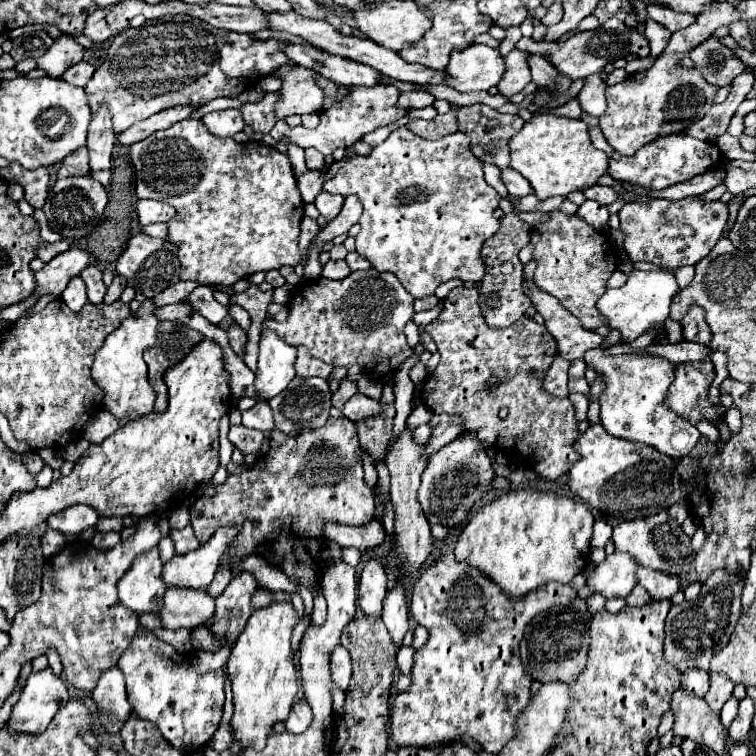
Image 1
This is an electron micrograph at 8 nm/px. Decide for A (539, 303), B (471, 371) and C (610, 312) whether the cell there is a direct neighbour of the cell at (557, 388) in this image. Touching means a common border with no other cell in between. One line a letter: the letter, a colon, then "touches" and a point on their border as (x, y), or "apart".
A: touches (564, 358)
B: touches (544, 387)
C: apart

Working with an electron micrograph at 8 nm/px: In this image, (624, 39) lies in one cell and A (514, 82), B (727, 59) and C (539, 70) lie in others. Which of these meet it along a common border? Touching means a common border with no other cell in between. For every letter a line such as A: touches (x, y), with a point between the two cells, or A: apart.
A: touches (523, 50)
B: apart
C: touches (547, 60)

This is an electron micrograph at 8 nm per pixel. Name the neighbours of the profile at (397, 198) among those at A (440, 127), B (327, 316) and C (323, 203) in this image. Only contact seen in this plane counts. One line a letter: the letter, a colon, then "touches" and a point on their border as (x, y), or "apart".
A: touches (427, 138)
B: touches (396, 278)
C: touches (334, 193)

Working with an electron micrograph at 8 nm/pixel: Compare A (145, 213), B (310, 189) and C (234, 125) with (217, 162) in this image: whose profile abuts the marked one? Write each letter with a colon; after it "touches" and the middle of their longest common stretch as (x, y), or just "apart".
A: touches (164, 202)
B: touches (299, 191)
C: touches (211, 132)

